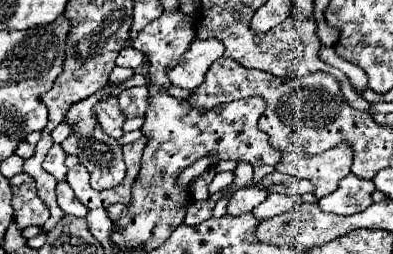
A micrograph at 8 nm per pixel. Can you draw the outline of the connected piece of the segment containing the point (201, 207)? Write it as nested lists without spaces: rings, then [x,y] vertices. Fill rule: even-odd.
[[[220,192],[212,194],[207,200],[201,200],[201,202],[193,202],[189,208],[187,208],[187,216],[185,216],[185,224],[187,226],[197,226],[205,220],[211,218],[211,210],[215,206],[216,202],[222,197]]]

